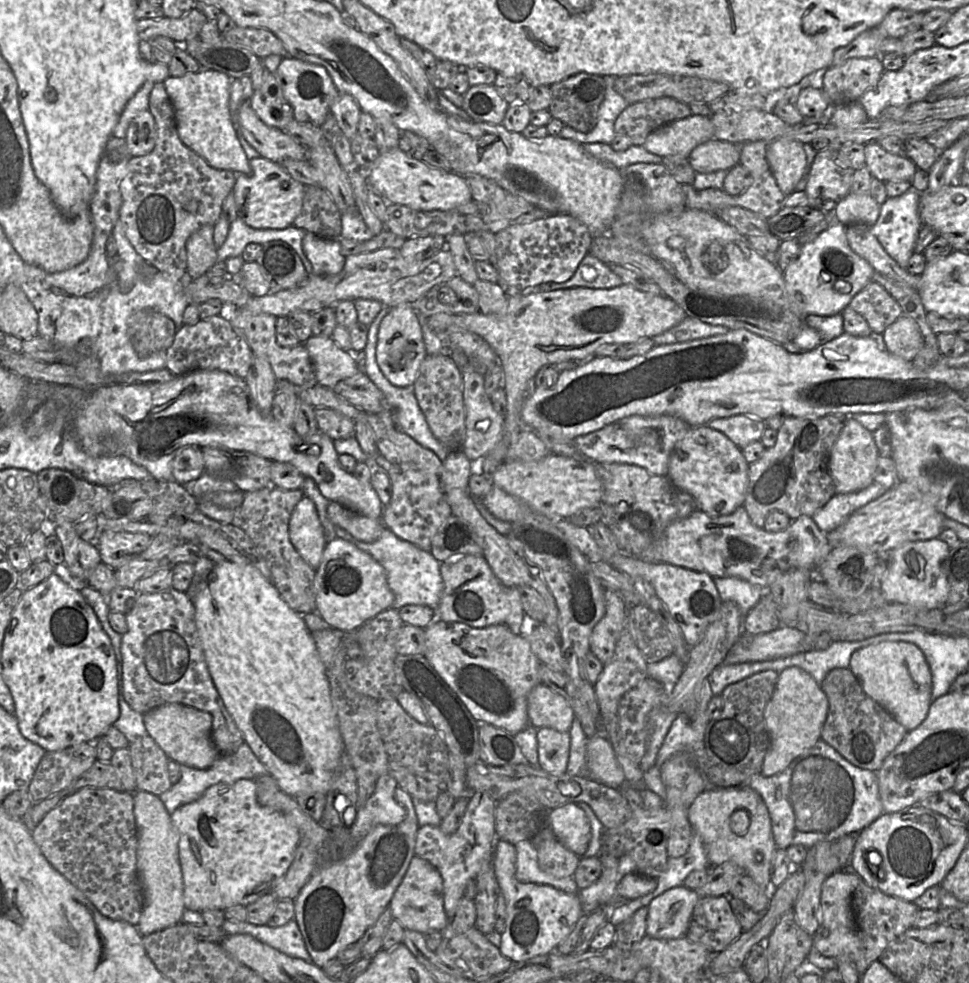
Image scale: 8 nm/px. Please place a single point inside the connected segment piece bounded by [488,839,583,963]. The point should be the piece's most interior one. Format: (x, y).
(539, 917)

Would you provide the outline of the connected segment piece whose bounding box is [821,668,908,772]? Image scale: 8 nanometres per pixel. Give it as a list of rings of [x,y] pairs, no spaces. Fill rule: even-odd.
[[[835,668],[822,685],[829,708],[821,731],[821,740],[832,746],[856,767],[878,771],[886,757],[903,741],[908,731],[882,706],[870,698],[849,668]]]

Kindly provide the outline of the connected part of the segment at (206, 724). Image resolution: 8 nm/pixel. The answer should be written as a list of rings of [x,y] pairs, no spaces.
[[[166,703],[149,710],[143,718],[147,732],[171,760],[205,769],[220,755],[211,739],[212,716],[206,711],[180,703]]]

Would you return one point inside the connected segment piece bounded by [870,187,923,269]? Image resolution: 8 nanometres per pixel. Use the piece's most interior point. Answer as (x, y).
(897, 228)

